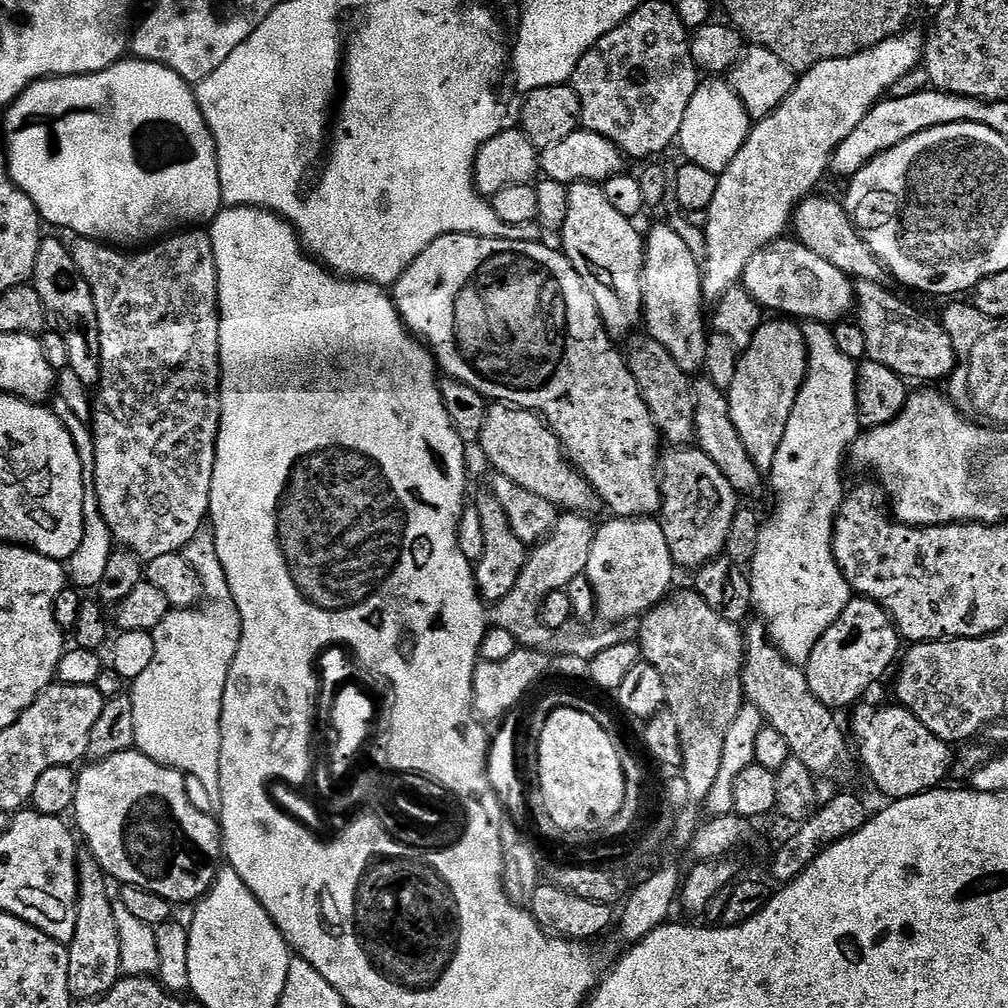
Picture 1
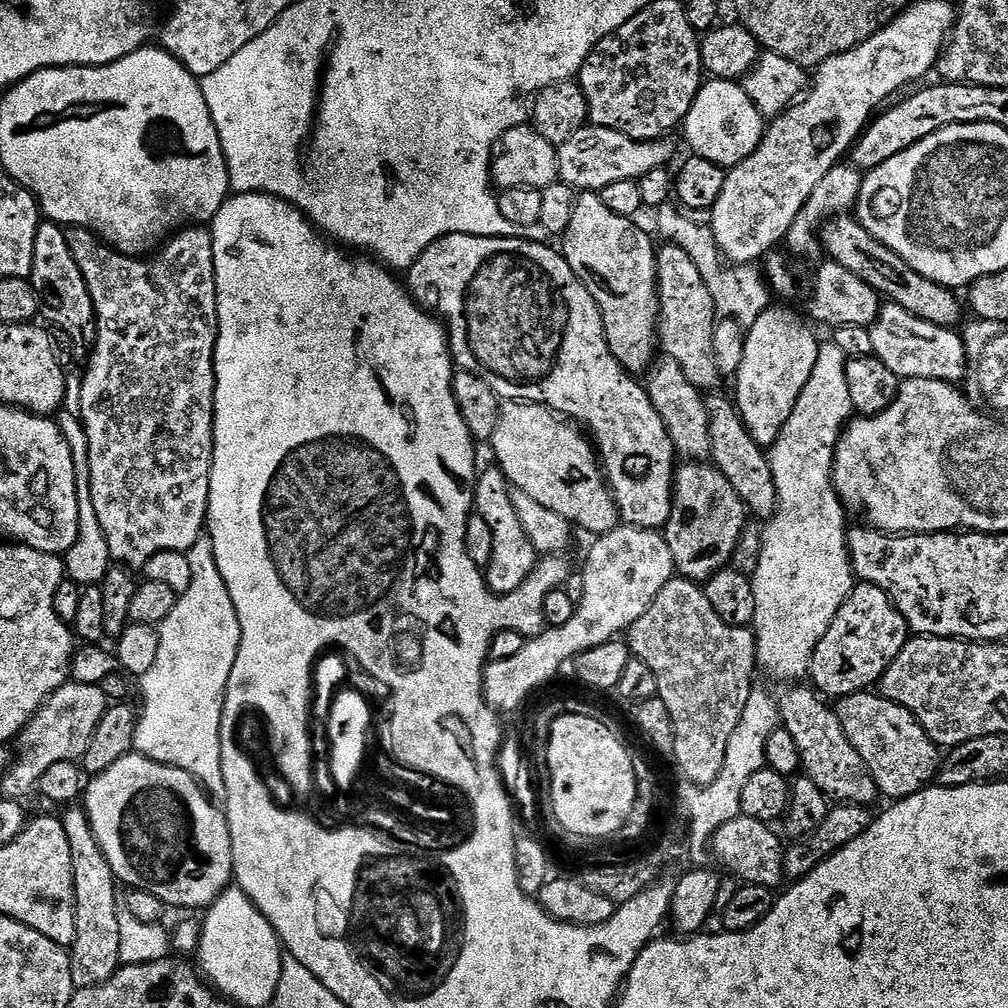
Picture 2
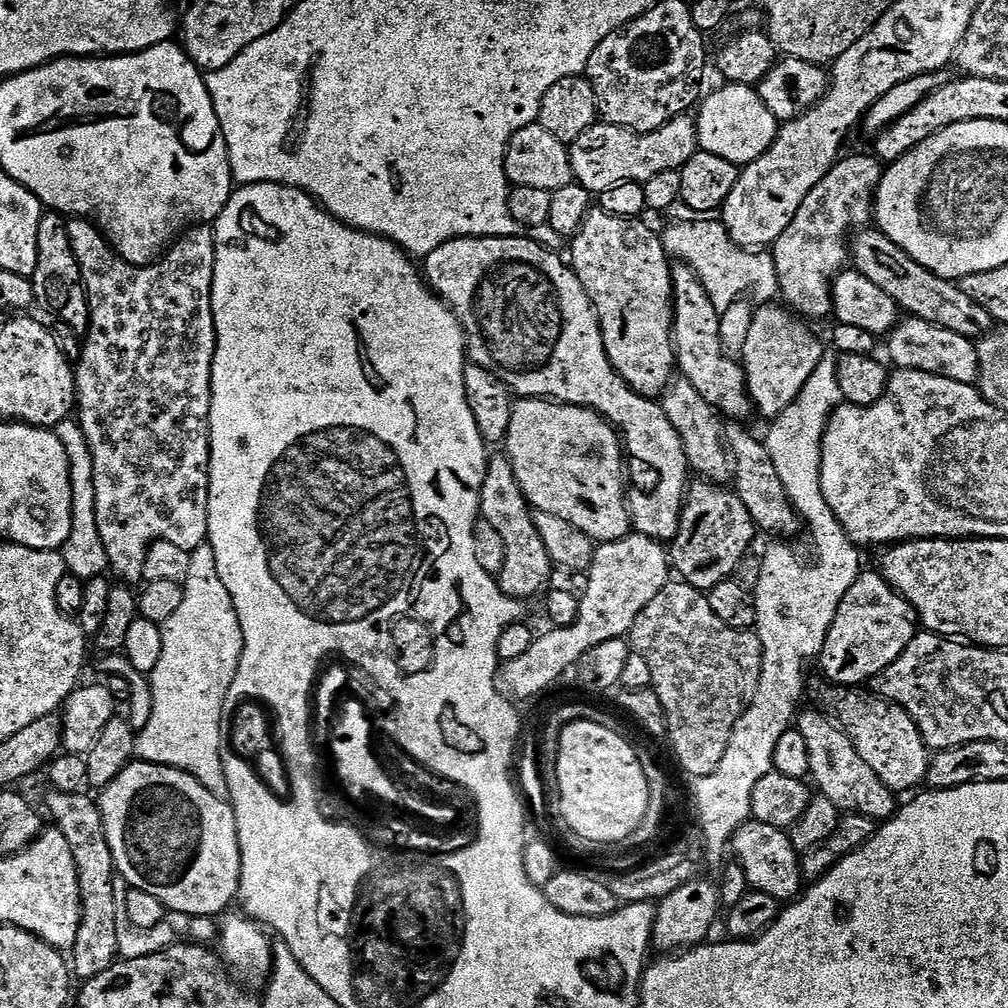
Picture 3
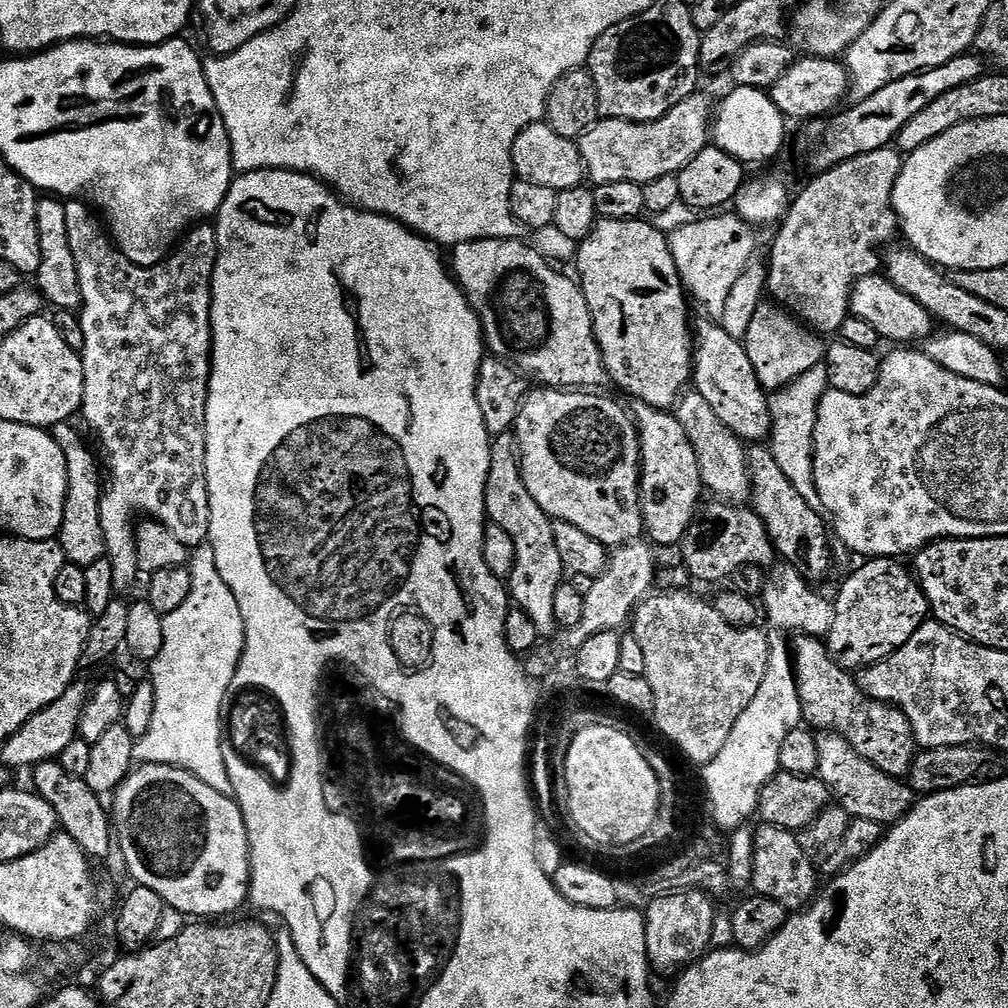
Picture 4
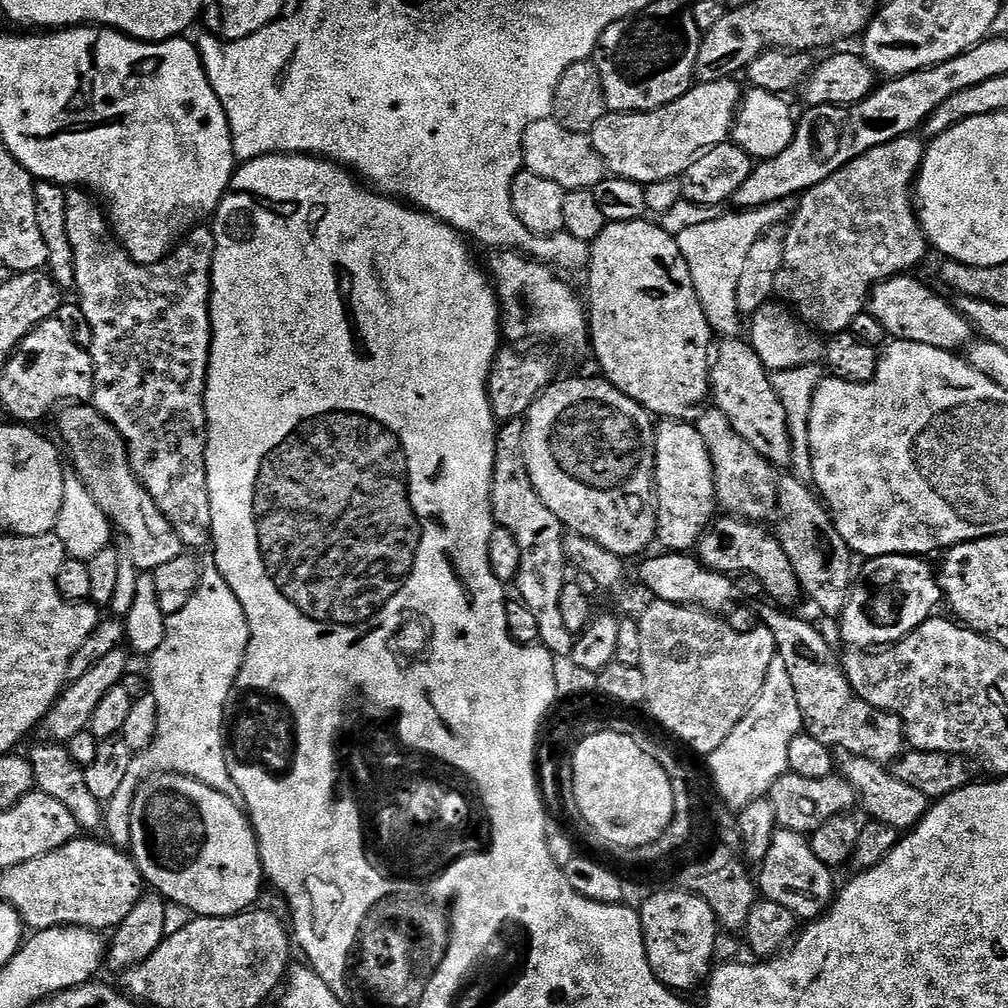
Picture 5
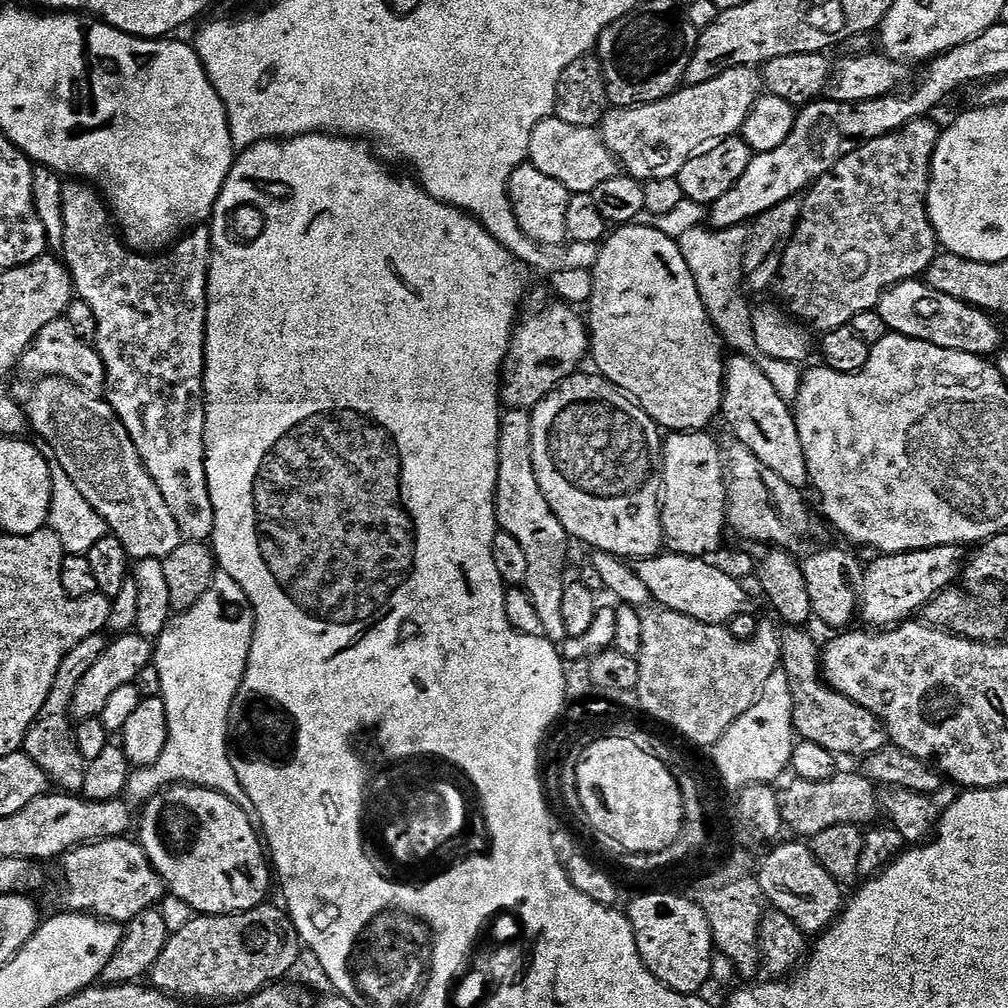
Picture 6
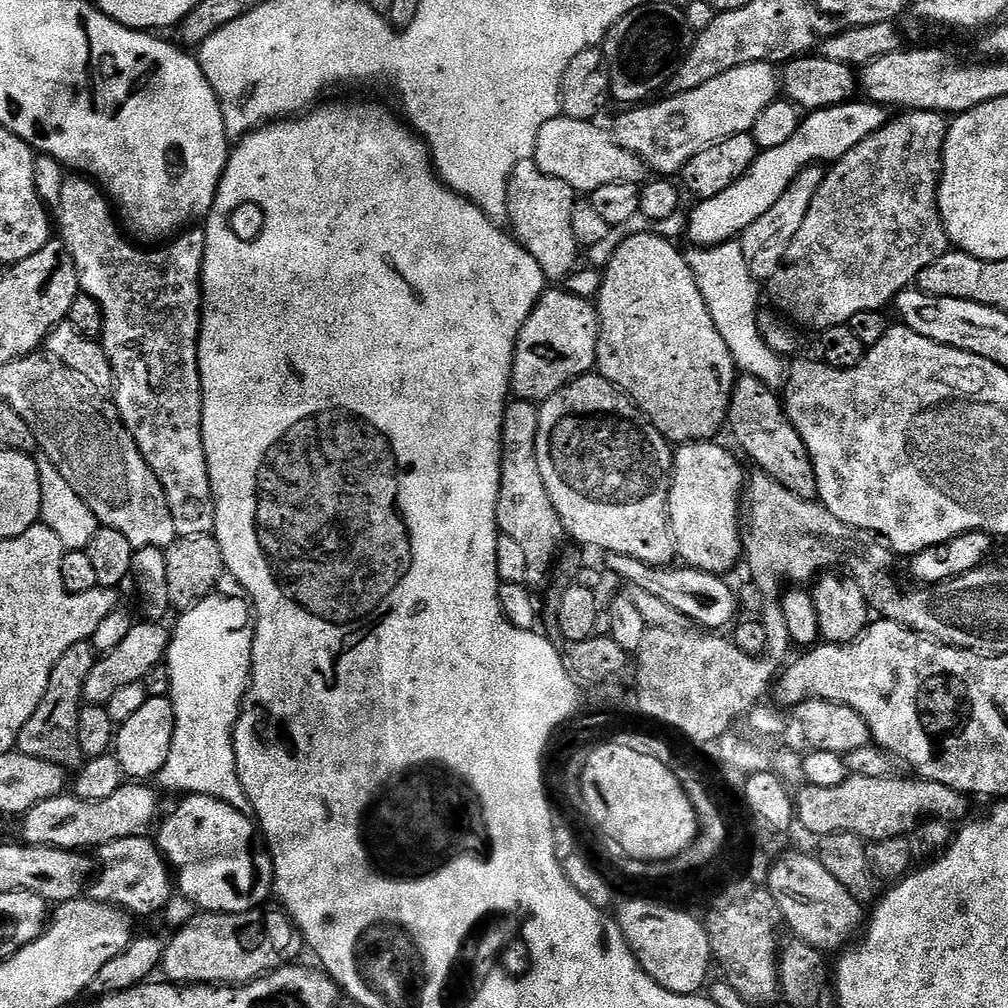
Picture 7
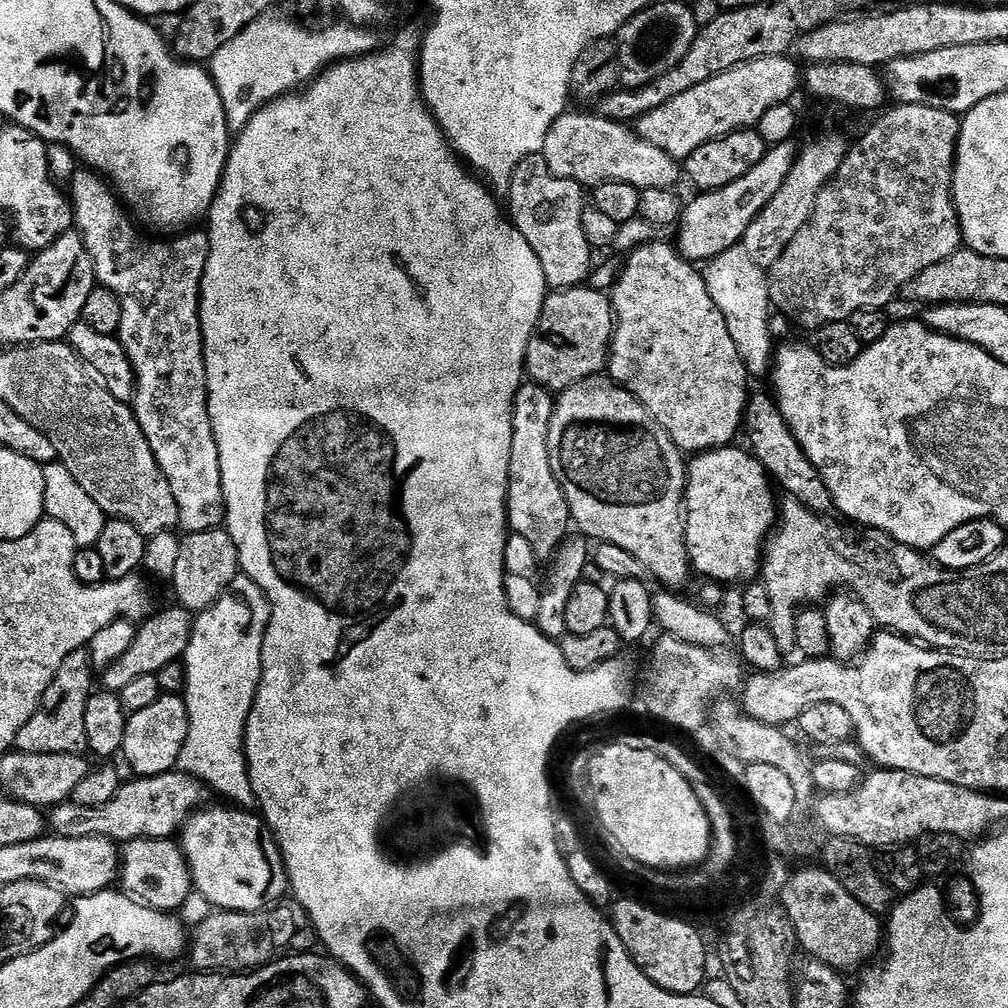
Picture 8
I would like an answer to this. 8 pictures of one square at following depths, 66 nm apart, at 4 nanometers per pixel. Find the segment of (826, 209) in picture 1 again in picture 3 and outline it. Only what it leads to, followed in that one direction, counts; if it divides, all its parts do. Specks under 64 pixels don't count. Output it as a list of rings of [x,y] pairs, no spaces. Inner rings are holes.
[[[865,227],[851,237],[850,260],[855,271],[870,278],[874,286],[886,290],[886,294],[890,294],[890,298],[894,298],[894,302],[909,317],[935,324],[937,328],[954,330],[954,334],[969,338],[987,336],[994,327],[991,312],[974,302],[967,294],[962,294],[959,283],[926,270],[926,266],[914,262],[914,258],[906,254],[906,250],[890,242],[890,238],[886,238],[886,234],[875,227]]]

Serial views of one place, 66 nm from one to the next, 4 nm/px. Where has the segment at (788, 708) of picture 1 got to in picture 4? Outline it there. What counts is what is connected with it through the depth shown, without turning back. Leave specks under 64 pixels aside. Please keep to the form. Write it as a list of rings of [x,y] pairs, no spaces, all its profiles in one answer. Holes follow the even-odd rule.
[[[820,732],[818,742],[818,779],[826,785],[829,793],[838,799],[839,807],[847,808],[854,818],[877,819],[876,808],[888,808],[892,804],[893,777],[887,776],[874,762],[862,758],[846,742],[846,738],[834,732]]]

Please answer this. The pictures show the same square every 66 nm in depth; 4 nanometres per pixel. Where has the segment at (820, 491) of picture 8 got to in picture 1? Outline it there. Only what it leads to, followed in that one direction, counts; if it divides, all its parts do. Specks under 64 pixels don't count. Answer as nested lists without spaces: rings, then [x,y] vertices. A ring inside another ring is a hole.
[[[668,222],[656,224],[644,236],[644,268],[640,272],[642,278],[642,302],[644,303],[643,327],[648,327],[647,335],[658,346],[670,353],[670,358],[678,362],[683,372],[695,374],[703,369],[706,362],[706,352],[709,329],[704,329],[704,307],[706,301],[702,290],[702,264],[682,239],[674,232]]]

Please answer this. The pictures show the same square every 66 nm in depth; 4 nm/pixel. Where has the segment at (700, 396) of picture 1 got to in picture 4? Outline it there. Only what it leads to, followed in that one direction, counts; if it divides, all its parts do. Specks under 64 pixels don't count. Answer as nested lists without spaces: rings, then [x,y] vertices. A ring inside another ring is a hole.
[[[756,442],[747,449],[747,454],[748,467],[752,474],[750,504],[758,518],[762,518],[777,557],[785,565],[798,569],[809,582],[826,579],[832,568],[833,541],[830,539],[830,528],[825,517],[817,509],[811,508],[806,498],[802,498],[802,494],[794,490],[794,486],[790,486],[790,478],[786,478],[786,474],[778,470],[778,462],[771,447]]]

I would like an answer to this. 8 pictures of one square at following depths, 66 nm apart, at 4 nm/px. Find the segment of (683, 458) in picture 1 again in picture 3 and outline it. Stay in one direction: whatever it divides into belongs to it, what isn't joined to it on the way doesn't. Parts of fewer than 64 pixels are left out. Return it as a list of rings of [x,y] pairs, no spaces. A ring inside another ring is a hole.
[[[711,482],[696,483],[686,492],[678,534],[670,542],[670,564],[681,581],[707,594],[715,584],[729,579],[739,560],[749,555],[758,529],[735,491]]]

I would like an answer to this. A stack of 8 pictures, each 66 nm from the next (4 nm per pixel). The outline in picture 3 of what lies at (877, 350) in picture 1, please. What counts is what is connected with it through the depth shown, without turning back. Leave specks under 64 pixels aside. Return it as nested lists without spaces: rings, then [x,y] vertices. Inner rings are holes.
[[[904,318],[897,323],[887,337],[888,356],[897,369],[910,368],[919,372],[938,374],[954,382],[976,384],[980,378],[980,359],[976,353],[976,344],[969,337],[954,334],[954,330],[937,328],[924,320]]]

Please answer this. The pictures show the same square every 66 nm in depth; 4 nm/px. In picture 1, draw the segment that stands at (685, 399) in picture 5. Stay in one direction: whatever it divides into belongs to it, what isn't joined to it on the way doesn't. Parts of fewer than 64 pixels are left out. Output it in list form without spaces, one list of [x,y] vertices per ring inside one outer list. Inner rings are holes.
[[[581,182],[568,189],[568,205],[566,206],[566,222],[564,229],[558,233],[565,258],[578,270],[578,278],[586,282],[586,290],[590,290],[594,302],[600,311],[604,329],[613,338],[633,335],[632,327],[639,325],[644,319],[644,303],[642,302],[642,278],[640,272],[644,268],[644,236],[635,228],[629,217],[618,214],[614,206],[610,206],[603,187],[598,184]]]

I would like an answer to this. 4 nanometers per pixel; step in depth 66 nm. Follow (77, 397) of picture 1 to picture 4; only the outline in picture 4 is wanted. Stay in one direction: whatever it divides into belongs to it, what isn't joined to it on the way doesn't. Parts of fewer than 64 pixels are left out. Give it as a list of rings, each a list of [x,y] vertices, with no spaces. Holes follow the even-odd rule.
[[[64,421],[50,429],[52,436],[62,446],[66,454],[66,474],[68,475],[68,493],[66,510],[60,527],[60,551],[67,563],[79,564],[85,569],[99,559],[105,558],[104,539],[102,538],[102,518],[100,517],[100,498],[102,495],[102,476],[96,473],[96,460],[92,457],[84,440],[72,429],[73,425]]]

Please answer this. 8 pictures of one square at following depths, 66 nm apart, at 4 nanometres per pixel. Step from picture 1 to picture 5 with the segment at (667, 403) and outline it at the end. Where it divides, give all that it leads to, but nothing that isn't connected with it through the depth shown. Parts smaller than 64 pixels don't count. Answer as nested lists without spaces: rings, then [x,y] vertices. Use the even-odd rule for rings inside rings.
[[[714,406],[705,407],[695,417],[694,423],[710,454],[719,507],[727,515],[741,520],[771,521],[778,512],[776,503],[778,482],[774,476],[772,478],[773,465],[764,460],[762,454],[758,454],[758,450],[754,450],[754,446],[750,446],[750,442],[746,442],[746,438],[742,438],[742,434],[738,434],[734,426],[730,426],[730,418],[726,418],[726,414],[722,414]]]

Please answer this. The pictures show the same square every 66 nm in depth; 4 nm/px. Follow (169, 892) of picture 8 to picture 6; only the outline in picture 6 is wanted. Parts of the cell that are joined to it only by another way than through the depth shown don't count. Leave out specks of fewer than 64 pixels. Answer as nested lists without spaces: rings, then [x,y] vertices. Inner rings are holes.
[[[119,838],[98,840],[95,844],[83,844],[81,848],[73,848],[64,853],[64,905],[69,912],[86,912],[90,916],[98,916],[102,920],[110,920],[121,926],[129,924],[133,918],[142,914],[142,910],[157,907],[160,899],[166,896],[164,879],[154,870],[150,858],[142,850],[135,839]]]

